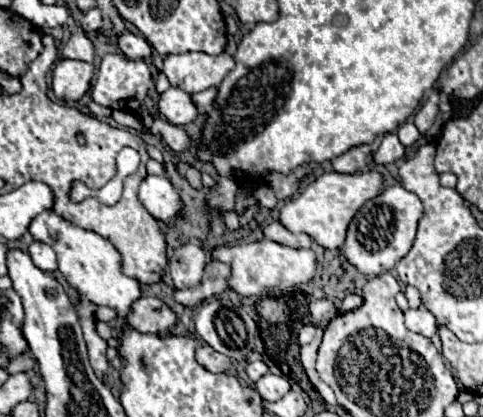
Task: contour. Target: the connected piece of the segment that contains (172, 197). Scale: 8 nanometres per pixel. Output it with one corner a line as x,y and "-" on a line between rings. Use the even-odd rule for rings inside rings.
146,176
138,190
140,204
160,222
174,226
184,208
180,194
166,176

